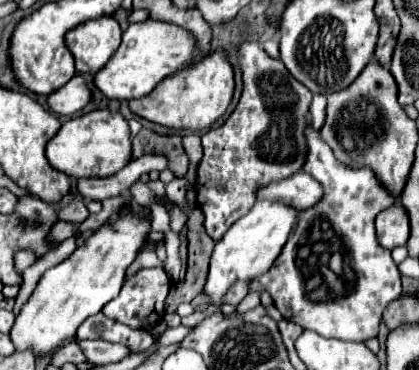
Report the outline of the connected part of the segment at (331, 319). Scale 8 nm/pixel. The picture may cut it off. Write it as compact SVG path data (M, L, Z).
M309 127L309 155L303 167L305 173L315 177L325 187L325 199L317 207L299 213L289 241L285 243L275 265L255 277L261 287L271 295L275 307L283 319L297 323L303 329L313 329L323 337L335 337L343 341L365 343L377 337L383 309L401 295L401 275L391 257L391 251L381 247L375 231L375 217L379 211L391 207L395 197L383 187L381 179L369 167L349 167L333 157L331 147Z

